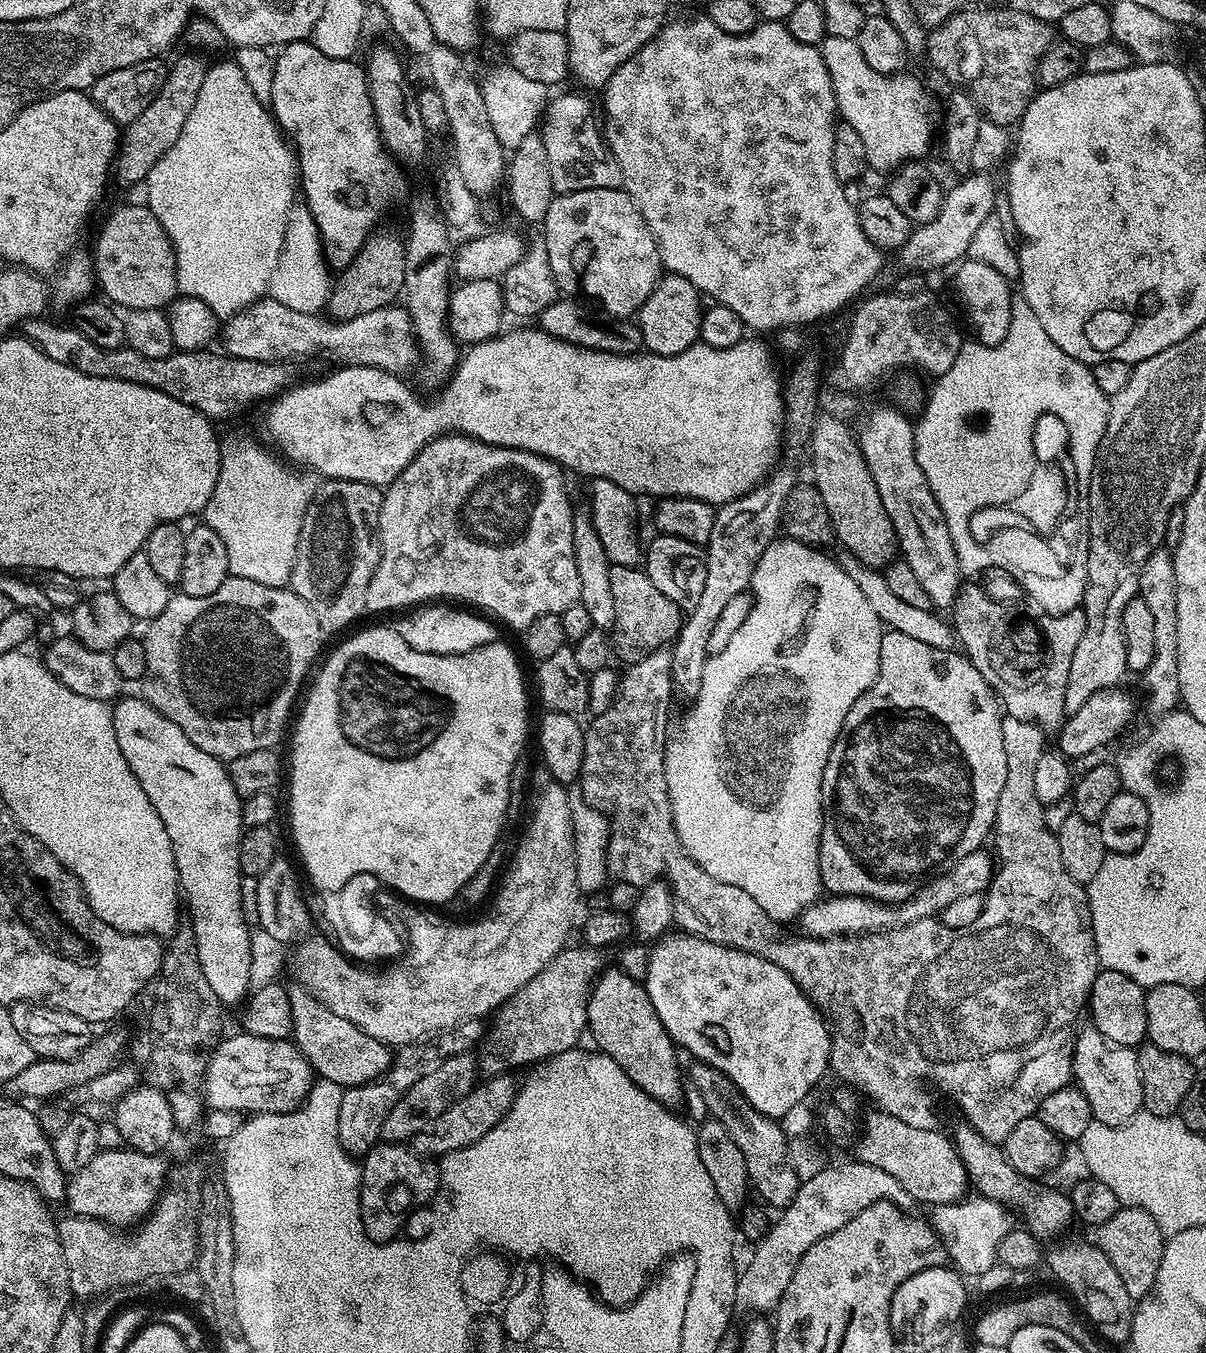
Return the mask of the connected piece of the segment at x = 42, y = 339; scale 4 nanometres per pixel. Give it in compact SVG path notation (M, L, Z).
M44 319L24 321L23 335L40 351L54 358L54 362L62 362L62 366L70 366L94 378L125 380L153 388L162 394L170 394L170 398L186 402L186 406L197 408L203 416L216 422L254 407L259 400L267 401L269 398L279 396L290 384L287 368L289 365L284 362L240 360L238 357L221 354L219 351L212 352L213 350L198 352L176 350L166 358L146 358L146 354L138 354L138 350L127 346L114 350L94 346L94 342L90 342L90 338L86 338L86 334L79 332L76 327L67 323L51 324Z

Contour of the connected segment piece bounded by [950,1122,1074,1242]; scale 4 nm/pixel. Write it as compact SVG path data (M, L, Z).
M960 1122L960 1125L958 1125L957 1128L953 1130L953 1132L950 1132L950 1139L952 1141L953 1146L956 1148L958 1158L960 1158L961 1162L964 1163L965 1169L968 1172L968 1179L970 1181L971 1187L973 1189L976 1188L975 1191L979 1193L979 1195L983 1196L985 1200L996 1200L999 1202L999 1204L1003 1204L1005 1206L1013 1206L1012 1204L1021 1204L1021 1206L1024 1207L1025 1221L1023 1220L1023 1223L1026 1225L1029 1232L1032 1232L1034 1233L1034 1235L1036 1235L1037 1240L1041 1242L1051 1241L1053 1238L1056 1238L1056 1237L1051 1238L1051 1236L1056 1236L1059 1234L1059 1232L1066 1231L1067 1228L1071 1226L1071 1224L1074 1224L1074 1213L1072 1211L1072 1197L1071 1195L1069 1195L1067 1191L1059 1192L1059 1190L1056 1188L1040 1188L1040 1189L1031 1188L1031 1186L1028 1185L1031 1183L1029 1183L1029 1181L1025 1178L1025 1176L1023 1176L1022 1174L1018 1174L1014 1170L1014 1166L1010 1166L1010 1162L1007 1160L1007 1158L1004 1157L1003 1151L1001 1151L1001 1149L997 1147L997 1145L989 1142L989 1140L984 1140L982 1138L982 1134L978 1134L978 1130L974 1130L971 1124L967 1122Z

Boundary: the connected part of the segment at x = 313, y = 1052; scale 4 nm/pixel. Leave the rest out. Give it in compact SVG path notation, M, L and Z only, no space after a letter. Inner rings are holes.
M293 982L292 985L288 984L286 989L293 1015L291 1039L300 1049L300 1053L308 1059L317 1077L344 1088L353 1088L377 1080L391 1066L394 1052L389 1045L378 1038L370 1038L370 1034L354 1026L354 1022L346 1022L346 1018L334 1014L334 1010L326 1007L303 984Z

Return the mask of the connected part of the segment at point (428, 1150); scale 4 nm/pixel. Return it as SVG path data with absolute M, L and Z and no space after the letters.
M492 1074L481 1079L471 1092L467 1092L461 1100L455 1100L450 1107L442 1110L442 1114L438 1114L438 1118L434 1118L434 1122L429 1122L424 1129L418 1130L418 1134L414 1134L410 1142L412 1151L425 1158L443 1158L454 1150L462 1150L478 1142L478 1138L485 1136L507 1116L517 1091L518 1080L512 1074Z

